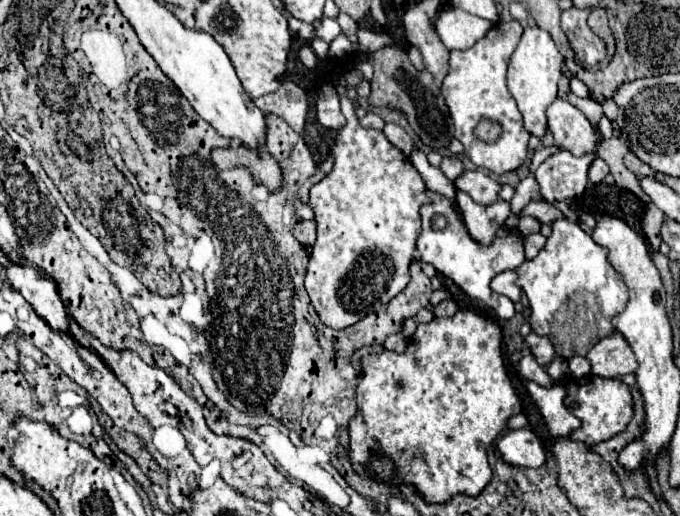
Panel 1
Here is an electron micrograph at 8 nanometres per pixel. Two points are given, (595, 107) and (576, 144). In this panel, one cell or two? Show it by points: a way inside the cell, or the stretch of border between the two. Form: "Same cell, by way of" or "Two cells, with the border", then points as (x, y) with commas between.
Two cells, with the border (565, 98), (574, 107), (582, 111), (591, 121), (591, 124), (593, 124), (593, 128), (597, 129)

